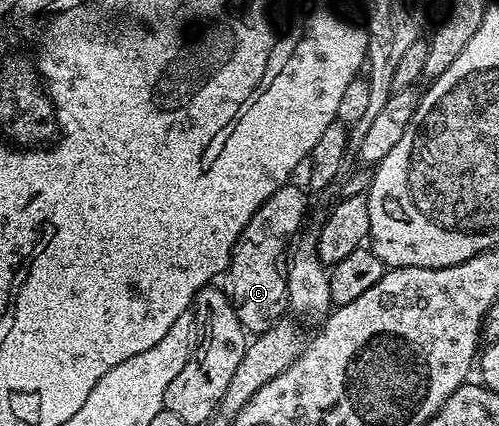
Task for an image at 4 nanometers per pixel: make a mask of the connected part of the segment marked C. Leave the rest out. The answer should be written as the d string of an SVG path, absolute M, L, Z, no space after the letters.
M294 185L281 186L272 192L272 196L268 196L268 200L264 200L264 204L260 204L260 208L256 208L252 220L248 220L244 232L240 232L232 248L230 265L226 267L224 289L230 295L230 303L234 305L240 324L250 336L257 336L272 328L288 310L288 255L306 218L306 194Z

